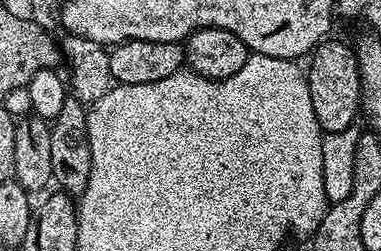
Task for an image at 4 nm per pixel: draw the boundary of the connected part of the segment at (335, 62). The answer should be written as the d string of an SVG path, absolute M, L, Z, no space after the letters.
M328 37L317 44L309 55L311 64L305 67L309 97L313 97L313 113L317 113L321 130L329 134L349 129L361 115L361 77L355 47L335 38Z

